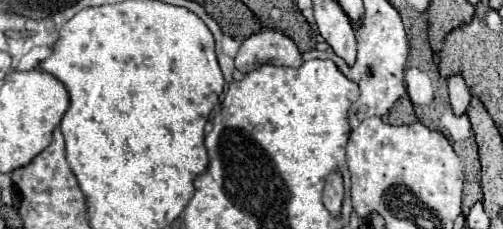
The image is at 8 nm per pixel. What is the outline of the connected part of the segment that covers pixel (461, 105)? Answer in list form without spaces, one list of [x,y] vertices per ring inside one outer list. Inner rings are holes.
[[[452,76],[452,78],[448,78],[448,90],[450,90],[450,104],[452,104],[452,108],[454,108],[454,114],[456,114],[456,116],[466,114],[472,96],[470,96],[470,92],[468,92],[462,76]]]

